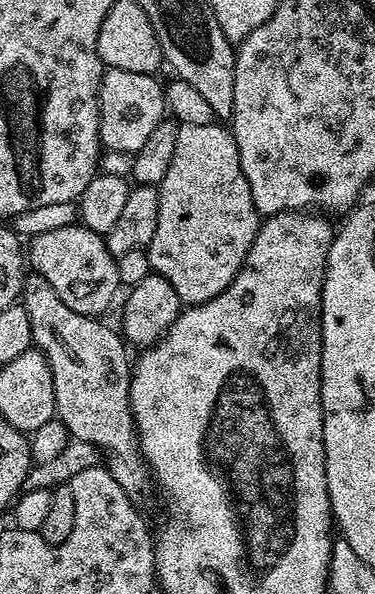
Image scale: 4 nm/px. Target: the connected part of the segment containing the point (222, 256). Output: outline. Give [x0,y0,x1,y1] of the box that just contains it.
[147,122,263,306]

